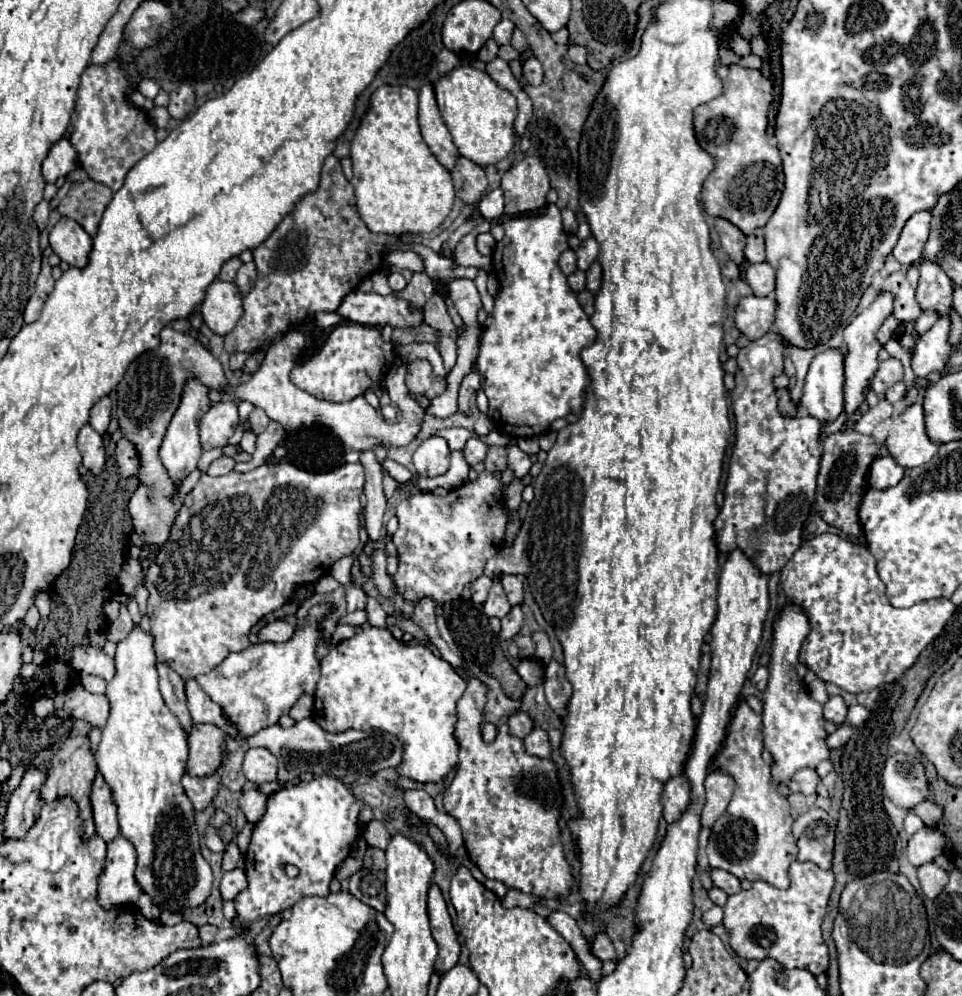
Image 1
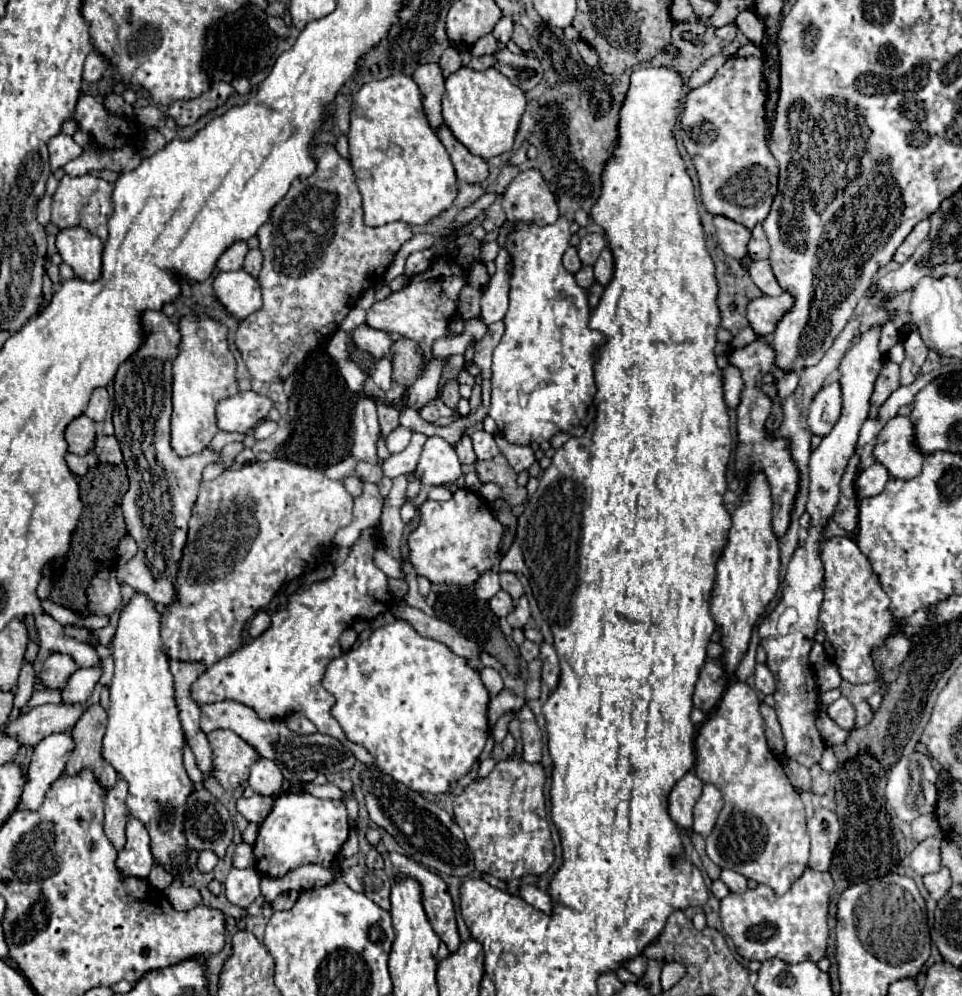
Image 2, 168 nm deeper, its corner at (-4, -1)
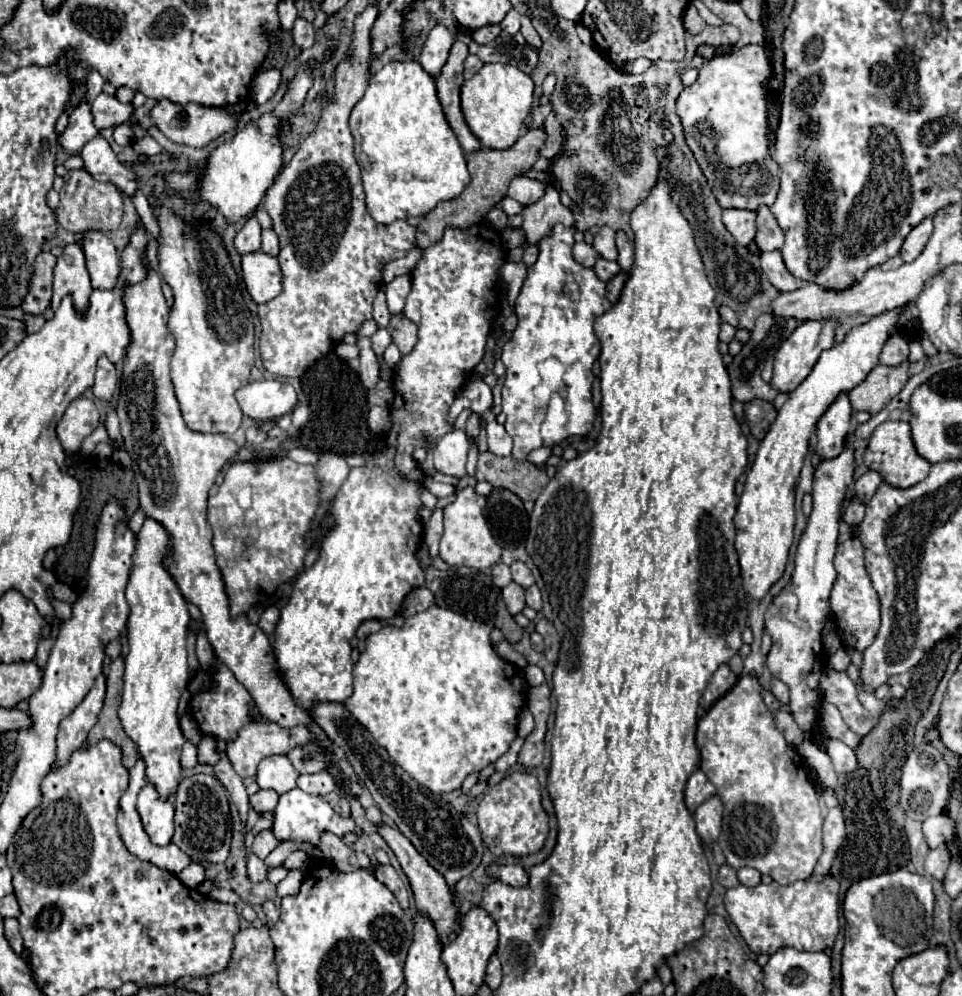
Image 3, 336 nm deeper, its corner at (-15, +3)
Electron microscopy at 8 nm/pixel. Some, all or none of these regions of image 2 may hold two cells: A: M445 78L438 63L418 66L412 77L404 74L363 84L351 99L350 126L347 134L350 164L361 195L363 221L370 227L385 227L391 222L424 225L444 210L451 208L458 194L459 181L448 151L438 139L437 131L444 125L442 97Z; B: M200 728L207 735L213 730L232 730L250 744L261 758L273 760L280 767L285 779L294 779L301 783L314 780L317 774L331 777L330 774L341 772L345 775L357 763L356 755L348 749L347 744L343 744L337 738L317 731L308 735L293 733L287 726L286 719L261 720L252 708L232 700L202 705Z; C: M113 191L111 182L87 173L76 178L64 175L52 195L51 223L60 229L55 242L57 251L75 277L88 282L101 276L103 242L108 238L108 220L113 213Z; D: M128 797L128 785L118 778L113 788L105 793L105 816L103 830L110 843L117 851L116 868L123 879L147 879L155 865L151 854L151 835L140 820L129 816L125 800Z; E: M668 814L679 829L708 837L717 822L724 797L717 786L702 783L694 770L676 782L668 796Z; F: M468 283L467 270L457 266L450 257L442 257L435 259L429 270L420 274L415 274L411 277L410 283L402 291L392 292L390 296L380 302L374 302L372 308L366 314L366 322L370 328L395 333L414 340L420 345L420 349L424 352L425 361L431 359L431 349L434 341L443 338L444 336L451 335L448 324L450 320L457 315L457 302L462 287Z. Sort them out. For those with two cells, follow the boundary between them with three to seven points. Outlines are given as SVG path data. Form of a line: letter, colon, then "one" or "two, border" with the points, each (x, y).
A: two, border (410, 77), (421, 93), (421, 102), (427, 123), (436, 131)
B: one
C: two, border (60, 229), (80, 225), (93, 233), (102, 242)
D: two, border (129, 816), (126, 819), (124, 828), (125, 841), (123, 846), (117, 851)
E: two, border (703, 783), (701, 794), (693, 807), (691, 829)
F: one

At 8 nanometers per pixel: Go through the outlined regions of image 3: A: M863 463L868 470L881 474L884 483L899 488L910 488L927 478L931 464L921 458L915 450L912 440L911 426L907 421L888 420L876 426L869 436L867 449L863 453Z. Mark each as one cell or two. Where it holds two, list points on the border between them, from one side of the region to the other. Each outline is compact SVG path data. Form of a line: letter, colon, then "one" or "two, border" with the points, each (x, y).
A: one

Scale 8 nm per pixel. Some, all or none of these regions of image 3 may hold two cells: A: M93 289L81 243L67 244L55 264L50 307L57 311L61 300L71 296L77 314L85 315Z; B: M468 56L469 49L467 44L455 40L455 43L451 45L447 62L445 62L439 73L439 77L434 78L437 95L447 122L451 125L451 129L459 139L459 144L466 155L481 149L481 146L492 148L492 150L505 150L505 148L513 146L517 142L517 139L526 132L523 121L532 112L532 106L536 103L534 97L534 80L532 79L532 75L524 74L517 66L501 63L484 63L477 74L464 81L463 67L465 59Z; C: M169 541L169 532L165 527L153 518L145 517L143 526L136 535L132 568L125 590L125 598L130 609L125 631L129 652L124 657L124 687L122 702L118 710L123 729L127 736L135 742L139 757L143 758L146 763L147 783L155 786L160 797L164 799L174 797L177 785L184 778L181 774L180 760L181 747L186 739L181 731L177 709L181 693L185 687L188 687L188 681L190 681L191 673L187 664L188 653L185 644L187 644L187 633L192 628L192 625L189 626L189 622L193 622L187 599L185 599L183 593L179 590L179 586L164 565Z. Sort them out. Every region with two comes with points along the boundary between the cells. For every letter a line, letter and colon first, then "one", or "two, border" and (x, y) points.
A: one
B: two, border (464, 81), (459, 90), (462, 116), (472, 134), (482, 145)
C: one

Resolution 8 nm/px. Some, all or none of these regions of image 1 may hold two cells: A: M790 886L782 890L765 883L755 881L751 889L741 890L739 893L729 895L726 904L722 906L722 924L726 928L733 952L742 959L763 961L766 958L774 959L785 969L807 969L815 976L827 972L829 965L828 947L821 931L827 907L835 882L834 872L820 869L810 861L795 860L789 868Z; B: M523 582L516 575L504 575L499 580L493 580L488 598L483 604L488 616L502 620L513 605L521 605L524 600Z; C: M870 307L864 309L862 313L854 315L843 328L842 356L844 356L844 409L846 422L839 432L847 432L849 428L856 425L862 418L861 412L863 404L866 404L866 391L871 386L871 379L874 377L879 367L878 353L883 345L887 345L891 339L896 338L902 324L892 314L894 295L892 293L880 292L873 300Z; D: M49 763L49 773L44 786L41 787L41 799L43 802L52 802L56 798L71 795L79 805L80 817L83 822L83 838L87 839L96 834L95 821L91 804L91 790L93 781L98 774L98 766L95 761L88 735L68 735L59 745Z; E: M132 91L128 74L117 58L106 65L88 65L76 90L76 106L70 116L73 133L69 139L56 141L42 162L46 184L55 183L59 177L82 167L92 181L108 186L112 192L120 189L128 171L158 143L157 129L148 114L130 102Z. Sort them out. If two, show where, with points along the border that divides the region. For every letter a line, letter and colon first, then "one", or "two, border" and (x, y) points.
A: one
B: two, border (500, 580), (506, 598), (512, 605)
C: two, border (890, 313), (882, 321), (876, 334), (877, 340), (882, 345)
D: one
E: two, border (69, 139), (77, 153), (80, 166)

